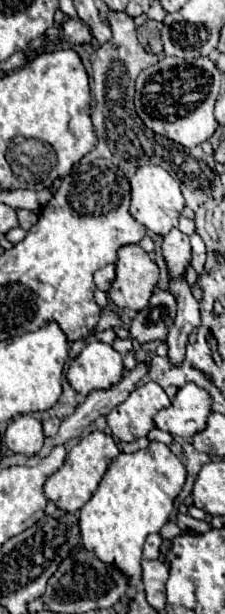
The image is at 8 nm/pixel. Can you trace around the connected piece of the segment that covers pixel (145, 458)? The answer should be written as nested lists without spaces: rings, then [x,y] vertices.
[[[149,443],[149,447],[135,453],[121,453],[107,469],[93,497],[81,507],[79,527],[83,545],[105,563],[115,563],[129,579],[131,587],[141,581],[141,551],[149,533],[159,533],[167,523],[173,501],[185,483],[185,465],[163,443]]]

